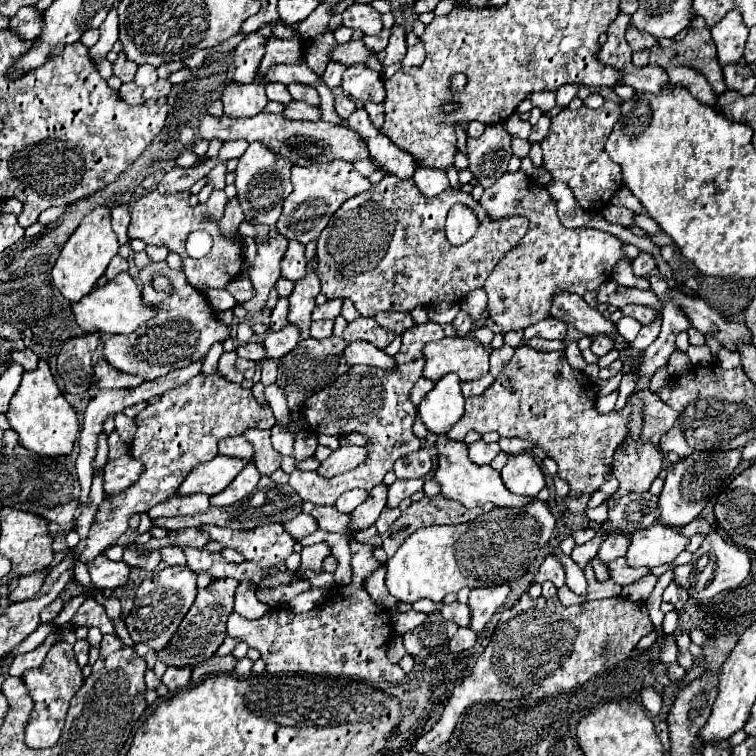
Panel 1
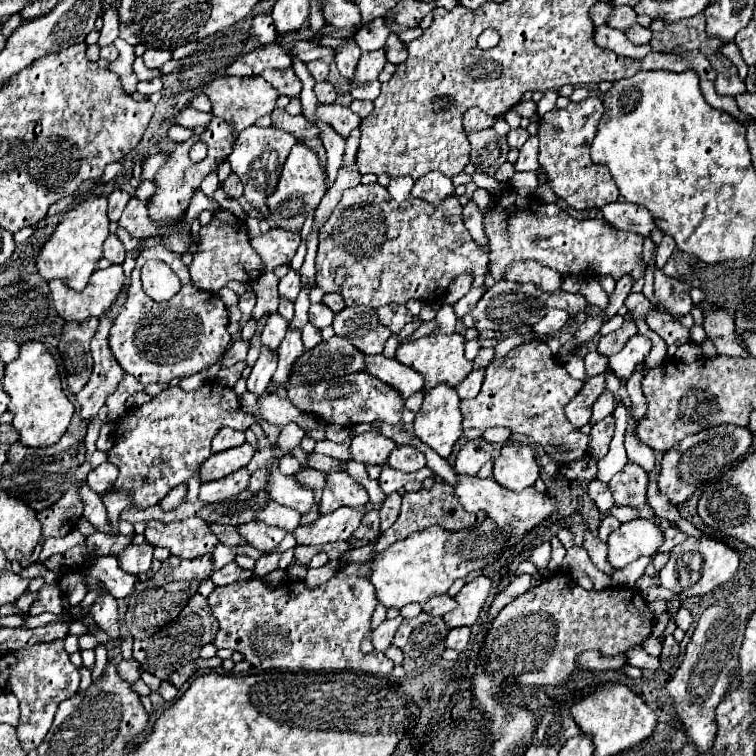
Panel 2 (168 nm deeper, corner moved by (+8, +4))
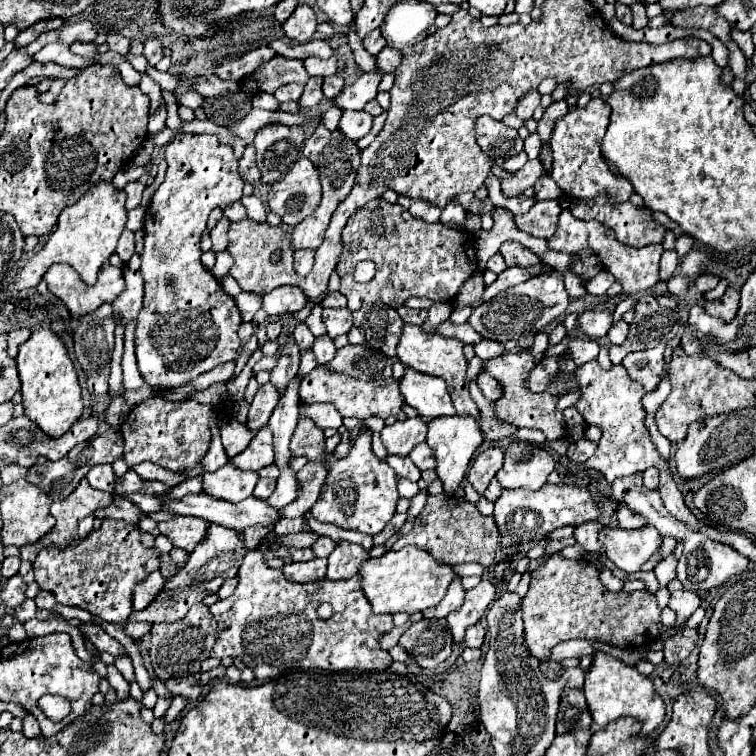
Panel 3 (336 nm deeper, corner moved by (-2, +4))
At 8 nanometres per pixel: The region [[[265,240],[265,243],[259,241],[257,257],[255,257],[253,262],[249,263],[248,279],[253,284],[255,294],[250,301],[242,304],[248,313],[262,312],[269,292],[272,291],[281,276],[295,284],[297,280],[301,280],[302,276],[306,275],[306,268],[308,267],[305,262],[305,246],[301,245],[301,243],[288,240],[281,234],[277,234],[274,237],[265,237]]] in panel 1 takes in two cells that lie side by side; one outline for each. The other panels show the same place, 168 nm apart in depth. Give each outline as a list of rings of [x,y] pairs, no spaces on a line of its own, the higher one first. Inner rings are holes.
[[[277,234],[274,237],[265,237],[265,243],[259,241],[257,257],[249,265],[248,279],[254,287],[254,296],[242,306],[248,313],[262,312],[269,292],[275,287],[282,276],[280,264],[289,240],[284,235]]]
[[[289,240],[287,251],[280,264],[282,276],[293,284],[306,275],[307,264],[305,262],[305,246],[301,243]]]

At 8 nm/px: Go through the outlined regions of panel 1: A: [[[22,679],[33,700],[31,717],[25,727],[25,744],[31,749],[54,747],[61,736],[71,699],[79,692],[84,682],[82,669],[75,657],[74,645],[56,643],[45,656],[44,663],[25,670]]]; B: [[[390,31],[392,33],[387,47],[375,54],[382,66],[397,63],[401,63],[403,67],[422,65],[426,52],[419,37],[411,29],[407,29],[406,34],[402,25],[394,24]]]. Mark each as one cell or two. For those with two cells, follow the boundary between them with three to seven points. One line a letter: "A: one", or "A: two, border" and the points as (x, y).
A: one
B: two, border (406, 34), (406, 50), (401, 62)

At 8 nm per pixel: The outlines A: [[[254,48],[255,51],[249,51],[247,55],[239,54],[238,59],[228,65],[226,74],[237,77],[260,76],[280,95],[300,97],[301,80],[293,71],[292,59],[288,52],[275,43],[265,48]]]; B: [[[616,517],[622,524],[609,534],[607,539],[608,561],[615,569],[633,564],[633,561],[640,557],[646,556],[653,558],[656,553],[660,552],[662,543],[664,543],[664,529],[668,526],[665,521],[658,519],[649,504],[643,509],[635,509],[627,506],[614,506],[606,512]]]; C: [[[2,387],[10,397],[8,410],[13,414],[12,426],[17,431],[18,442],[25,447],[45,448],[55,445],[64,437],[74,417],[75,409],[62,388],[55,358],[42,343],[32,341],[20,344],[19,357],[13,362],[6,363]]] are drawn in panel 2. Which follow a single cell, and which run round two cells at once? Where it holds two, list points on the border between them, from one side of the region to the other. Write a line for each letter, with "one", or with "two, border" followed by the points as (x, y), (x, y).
A: two, border (292, 66), (282, 70), (268, 67), (260, 73), (260, 76)
B: two, border (622, 523), (635, 517), (648, 518), (663, 531)
C: one

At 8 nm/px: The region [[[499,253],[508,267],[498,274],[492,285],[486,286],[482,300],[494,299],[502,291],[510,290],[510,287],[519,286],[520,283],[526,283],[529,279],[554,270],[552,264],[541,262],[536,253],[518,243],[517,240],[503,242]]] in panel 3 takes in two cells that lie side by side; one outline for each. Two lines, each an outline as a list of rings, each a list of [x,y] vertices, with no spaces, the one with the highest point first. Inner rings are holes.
[[[517,240],[503,242],[503,246],[499,248],[499,253],[501,253],[505,264],[509,267],[527,268],[541,263],[541,259],[536,253],[518,243]]]
[[[538,263],[532,267],[521,268],[519,266],[507,267],[504,269],[492,285],[488,285],[483,292],[482,300],[494,299],[502,291],[510,290],[510,287],[519,286],[529,279],[537,278],[541,274],[547,274],[554,270],[552,264]]]

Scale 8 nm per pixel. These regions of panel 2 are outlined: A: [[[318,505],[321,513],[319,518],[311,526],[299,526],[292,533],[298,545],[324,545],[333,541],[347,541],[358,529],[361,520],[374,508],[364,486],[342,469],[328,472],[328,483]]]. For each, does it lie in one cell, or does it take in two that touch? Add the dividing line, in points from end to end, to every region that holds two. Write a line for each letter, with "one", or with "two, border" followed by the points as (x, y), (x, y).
A: two, border (369, 502), (358, 506), (343, 505), (331, 512), (321, 514)

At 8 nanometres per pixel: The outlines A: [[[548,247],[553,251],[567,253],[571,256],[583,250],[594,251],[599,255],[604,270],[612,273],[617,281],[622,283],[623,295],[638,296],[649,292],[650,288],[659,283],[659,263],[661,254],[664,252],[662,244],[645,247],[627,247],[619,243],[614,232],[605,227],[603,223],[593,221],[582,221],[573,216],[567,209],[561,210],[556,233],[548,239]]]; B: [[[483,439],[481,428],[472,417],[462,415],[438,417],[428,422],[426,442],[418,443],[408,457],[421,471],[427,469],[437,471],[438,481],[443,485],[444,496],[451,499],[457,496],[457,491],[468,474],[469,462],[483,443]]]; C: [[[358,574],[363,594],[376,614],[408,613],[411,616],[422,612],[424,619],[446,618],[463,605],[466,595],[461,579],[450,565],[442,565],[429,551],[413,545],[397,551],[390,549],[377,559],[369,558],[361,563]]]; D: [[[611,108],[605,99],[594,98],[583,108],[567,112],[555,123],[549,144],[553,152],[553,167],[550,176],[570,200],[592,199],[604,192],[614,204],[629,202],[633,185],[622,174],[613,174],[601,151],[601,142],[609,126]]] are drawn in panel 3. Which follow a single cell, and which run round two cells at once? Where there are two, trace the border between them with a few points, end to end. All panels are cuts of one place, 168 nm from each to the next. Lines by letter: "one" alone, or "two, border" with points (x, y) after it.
A: one
B: two, border (426, 441), (426, 444), (434, 454), (434, 469)
C: two, border (457, 576), (448, 585), (445, 594), (436, 605), (421, 611)
D: one

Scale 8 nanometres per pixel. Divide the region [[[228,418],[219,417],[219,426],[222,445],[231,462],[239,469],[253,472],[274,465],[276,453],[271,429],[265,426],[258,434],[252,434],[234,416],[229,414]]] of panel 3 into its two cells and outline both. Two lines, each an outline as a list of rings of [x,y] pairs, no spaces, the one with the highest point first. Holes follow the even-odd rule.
[[[229,414],[228,418],[219,417],[220,438],[227,456],[234,458],[249,446],[254,434],[247,429],[246,424],[239,422],[234,416]]]
[[[268,426],[262,427],[258,434],[254,434],[249,446],[239,455],[230,458],[231,462],[243,470],[259,472],[260,469],[274,465],[276,453],[274,451],[273,435]]]

